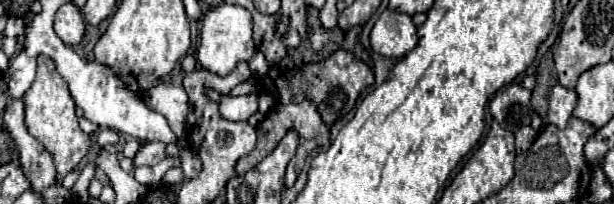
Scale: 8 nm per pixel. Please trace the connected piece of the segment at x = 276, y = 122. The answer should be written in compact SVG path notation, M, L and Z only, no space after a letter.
M308 99L302 101L302 103L286 103L286 105L284 105L284 103L276 103L276 105L270 109L270 113L268 113L268 115L264 117L264 121L258 125L258 147L252 149L246 157L242 157L242 159L236 163L236 173L242 175L242 173L246 173L248 169L252 169L254 165L258 165L258 163L280 143L280 139L284 137L284 133L286 133L288 129L296 129L296 131L300 133L298 151L296 151L296 155L290 159L288 169L286 169L286 187L292 187L294 181L296 181L296 177L298 177L298 173L300 173L300 169L302 169L302 165L304 165L304 161L306 161L306 155L308 155L312 149L324 145L324 135L326 135L326 143L330 141L330 131L328 131L328 127L324 125L324 121L322 121L322 117L320 117L316 105L314 105L312 101L308 101Z

